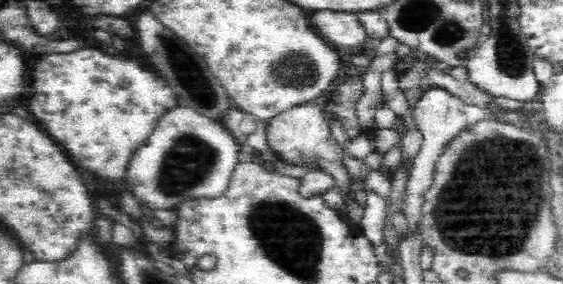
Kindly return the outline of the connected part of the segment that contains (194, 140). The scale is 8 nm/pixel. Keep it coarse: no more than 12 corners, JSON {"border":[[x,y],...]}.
{"border":[[180,105],[124,175],[152,208],[223,197],[243,159],[221,122]]}

